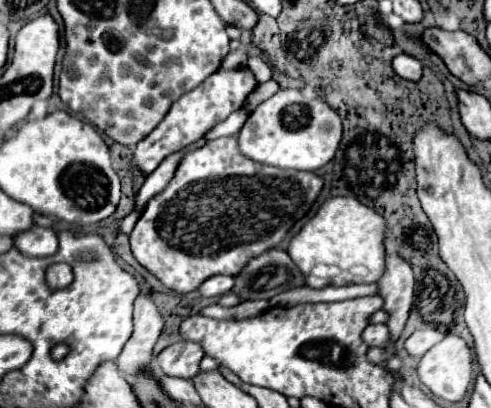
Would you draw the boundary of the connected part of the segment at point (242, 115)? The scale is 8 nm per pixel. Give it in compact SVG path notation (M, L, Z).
M238 109L234 111L226 121L218 123L214 129L210 129L206 133L206 139L218 139L218 137L228 137L228 135L236 135L242 129L242 123L246 123L248 119L248 111L246 109Z

